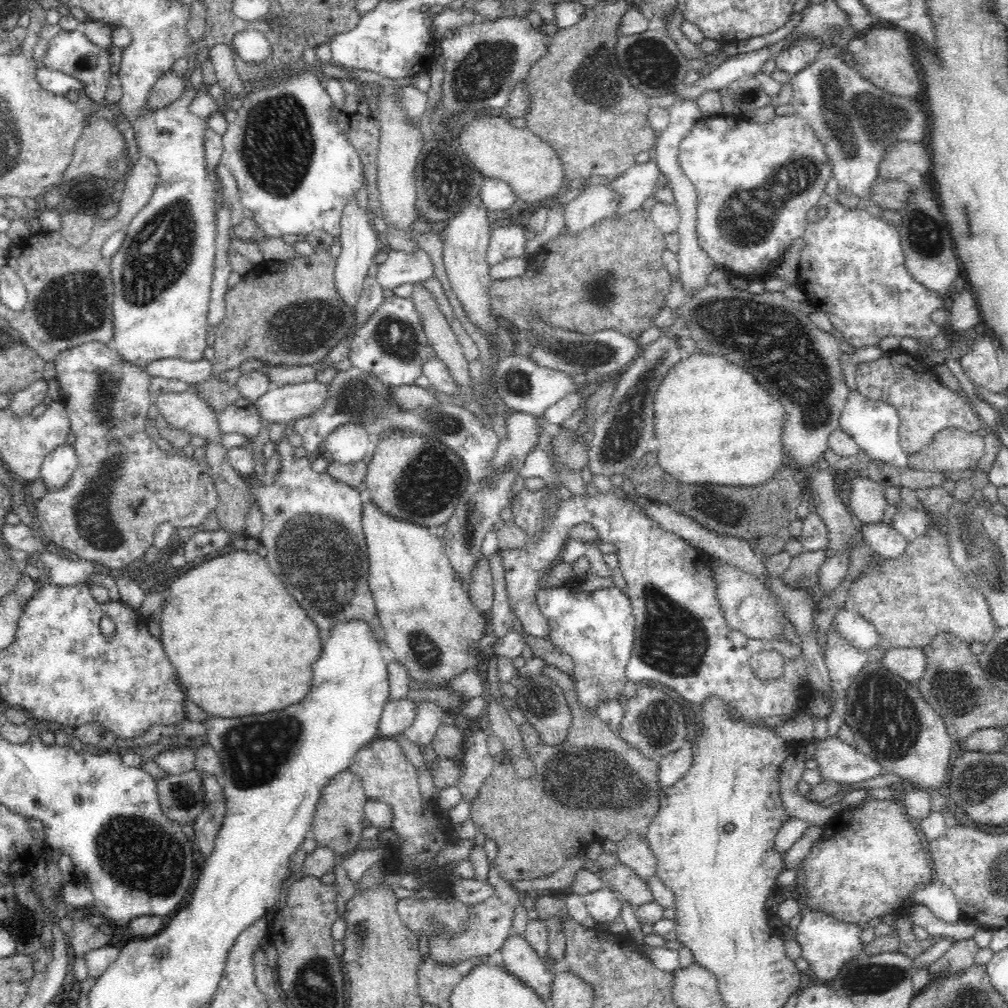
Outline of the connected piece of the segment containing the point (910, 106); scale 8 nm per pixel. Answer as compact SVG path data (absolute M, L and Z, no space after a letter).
M822 46L814 62L808 64L802 72L798 72L791 83L793 93L789 104L792 105L795 114L807 120L816 138L823 144L831 161L838 188L859 196L862 203L869 198L871 184L879 176L878 166L890 145L896 141L924 144L927 116L914 98L896 96L876 87L869 80L862 78L856 69L848 66L838 54L833 54L830 48Z

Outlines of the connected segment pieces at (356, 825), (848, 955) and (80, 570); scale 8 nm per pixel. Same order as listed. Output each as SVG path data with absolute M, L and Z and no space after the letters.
M346 769L334 775L322 789L311 822L310 834L317 845L326 846L336 852L338 860L354 852L363 840L362 821L365 819L364 807L367 800L362 781L352 771Z
M804 910L803 918L797 926L796 939L802 949L801 957L807 960L814 971L814 976L828 983L836 978L846 961L858 957L858 954L864 950L860 934L862 934L862 928L858 924L846 923L831 915L827 916L823 912Z
M48 548L39 556L46 566L45 583L58 586L82 584L96 570L96 563L84 559L70 560L60 552Z

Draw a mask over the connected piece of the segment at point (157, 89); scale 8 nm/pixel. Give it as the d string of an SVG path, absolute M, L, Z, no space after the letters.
M172 69L165 72L153 85L148 93L145 106L148 110L166 108L175 100L186 95L183 76L178 76Z

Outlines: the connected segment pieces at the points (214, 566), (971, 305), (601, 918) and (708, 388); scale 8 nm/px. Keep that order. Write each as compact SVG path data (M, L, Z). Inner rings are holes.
M240 550L208 558L183 571L166 591L158 621L166 656L174 664L178 678L188 682L188 697L209 717L239 717L279 711L298 704L312 684L312 664L318 660L323 645L320 630L306 616L304 608L286 592L278 576L268 574L266 557Z
M968 286L966 290L958 293L953 300L953 305L950 310L950 321L947 322L947 331L963 331L966 332L968 328L976 326L979 322L982 322L982 318L979 312L979 306L977 299L970 292Z
M602 888L583 897L586 909L596 924L614 922L620 919L621 900L616 892Z
M718 352L686 355L667 372L654 394L654 451L663 470L682 484L710 482L720 486L756 486L774 476L777 468L787 463L782 444L783 420L786 410L778 408L766 390L744 368L732 364Z

